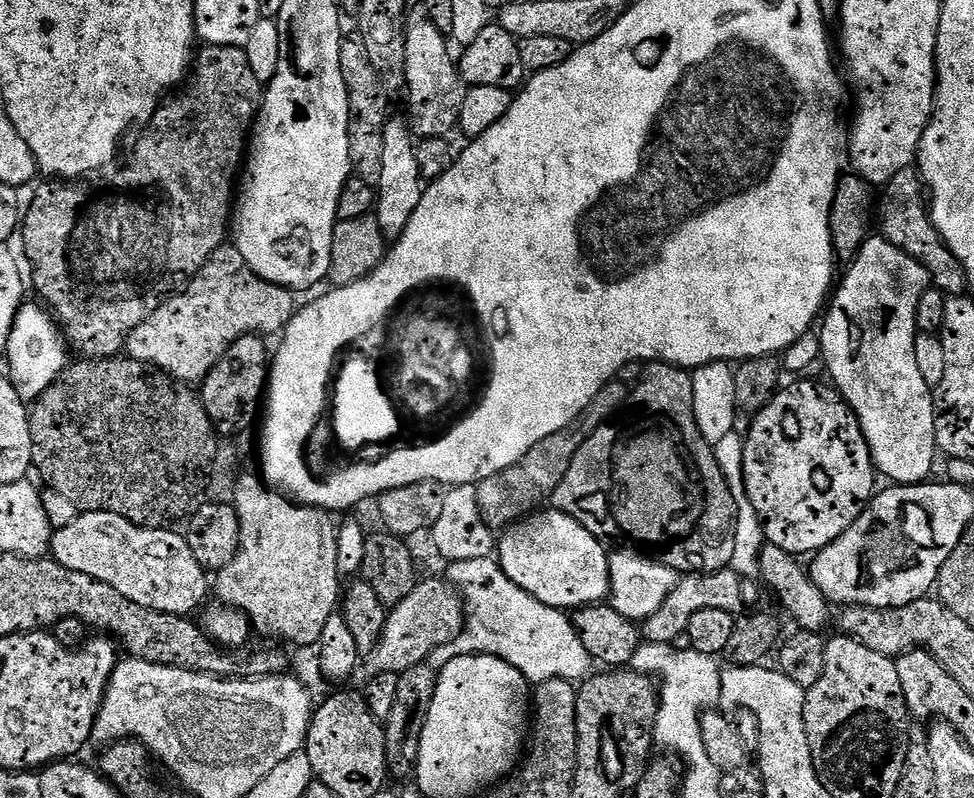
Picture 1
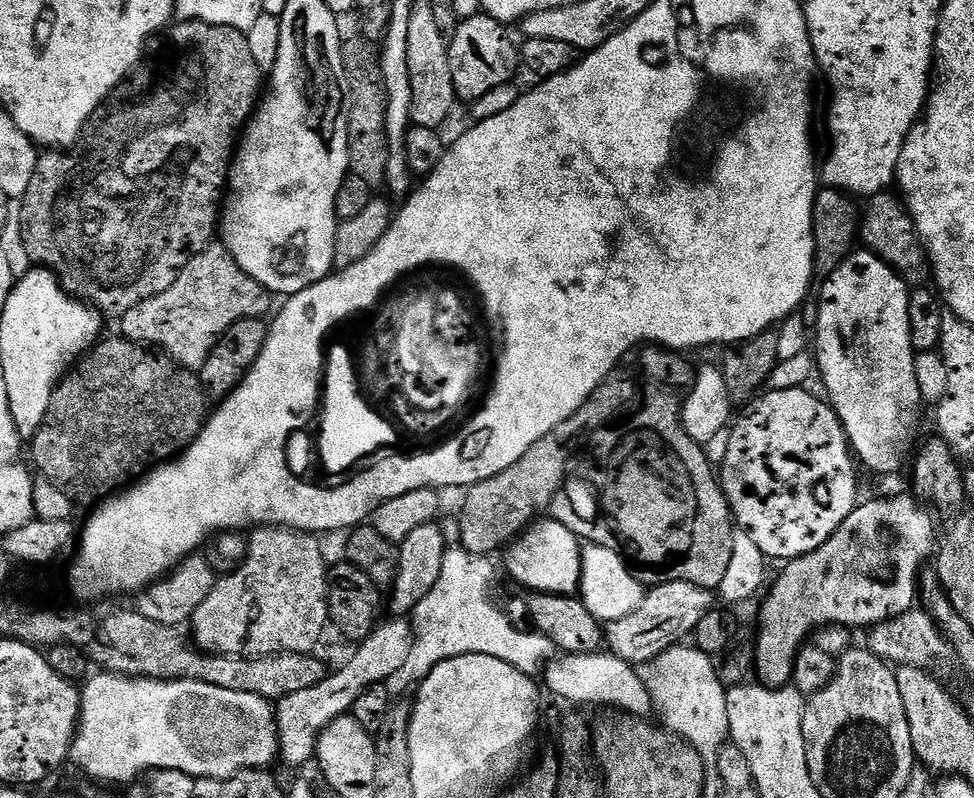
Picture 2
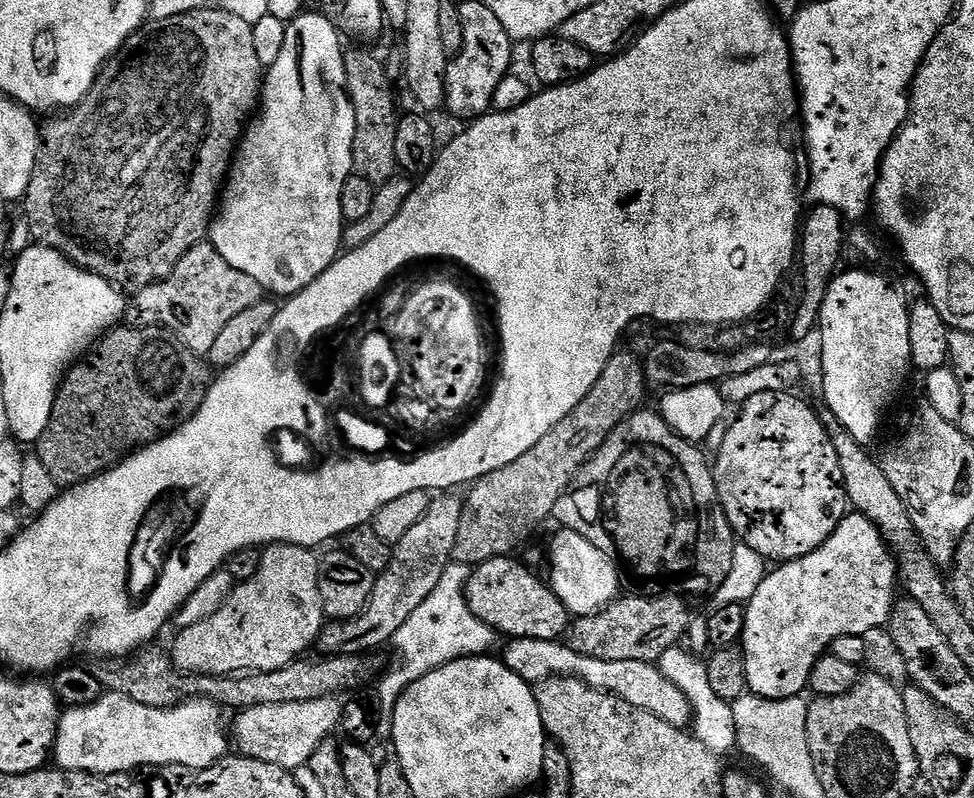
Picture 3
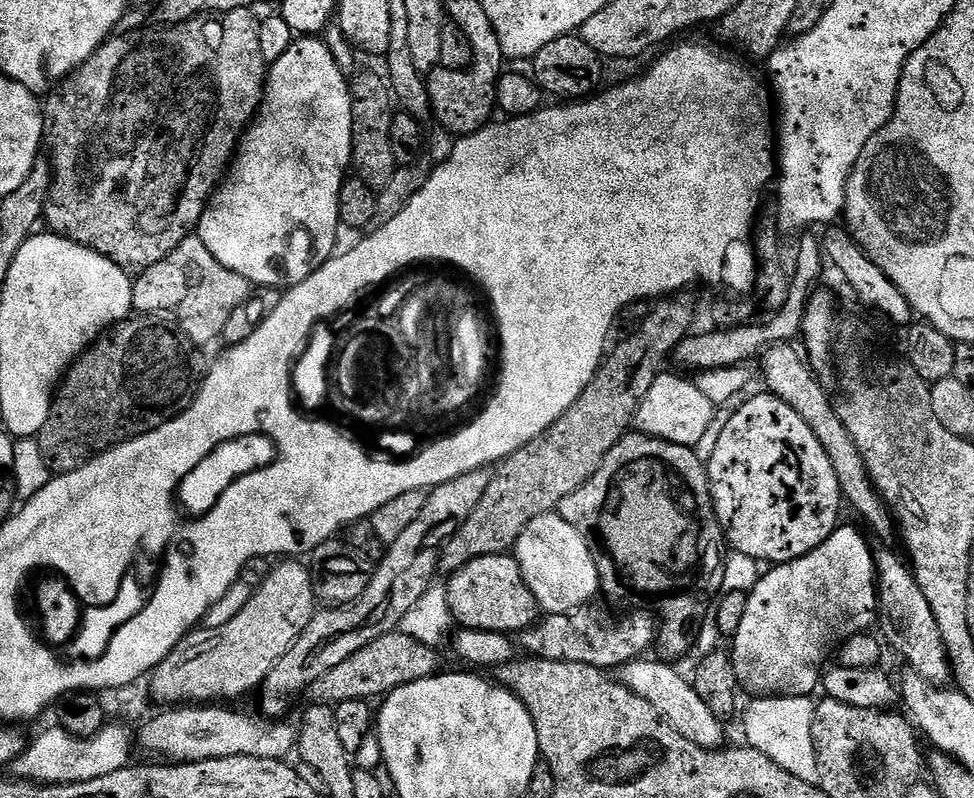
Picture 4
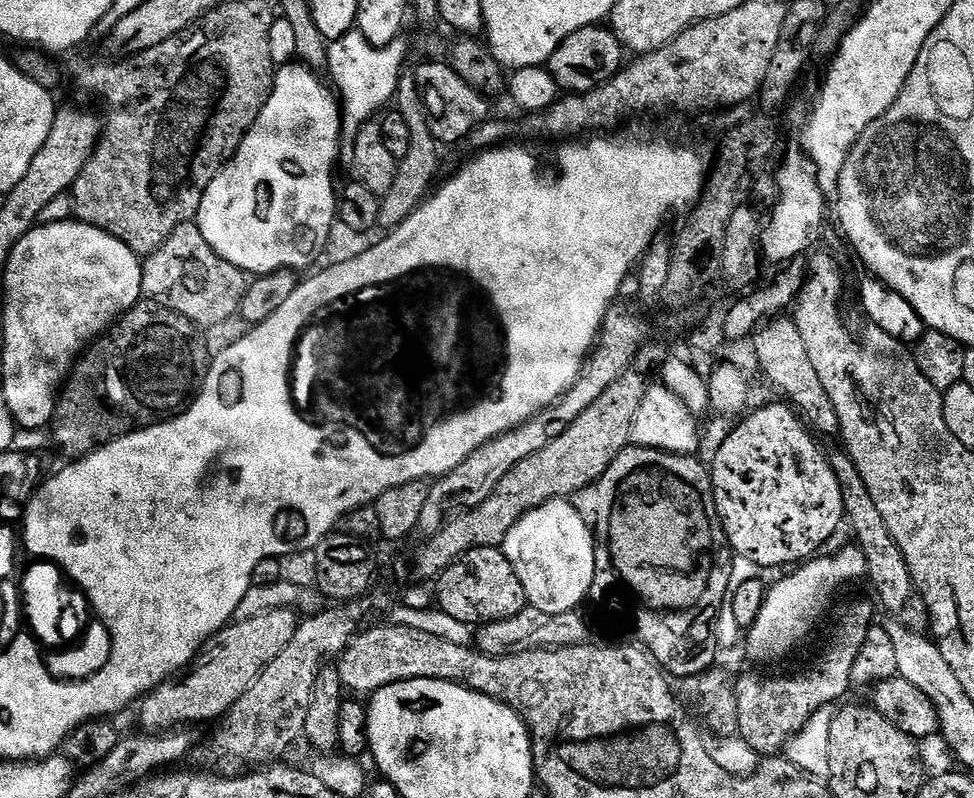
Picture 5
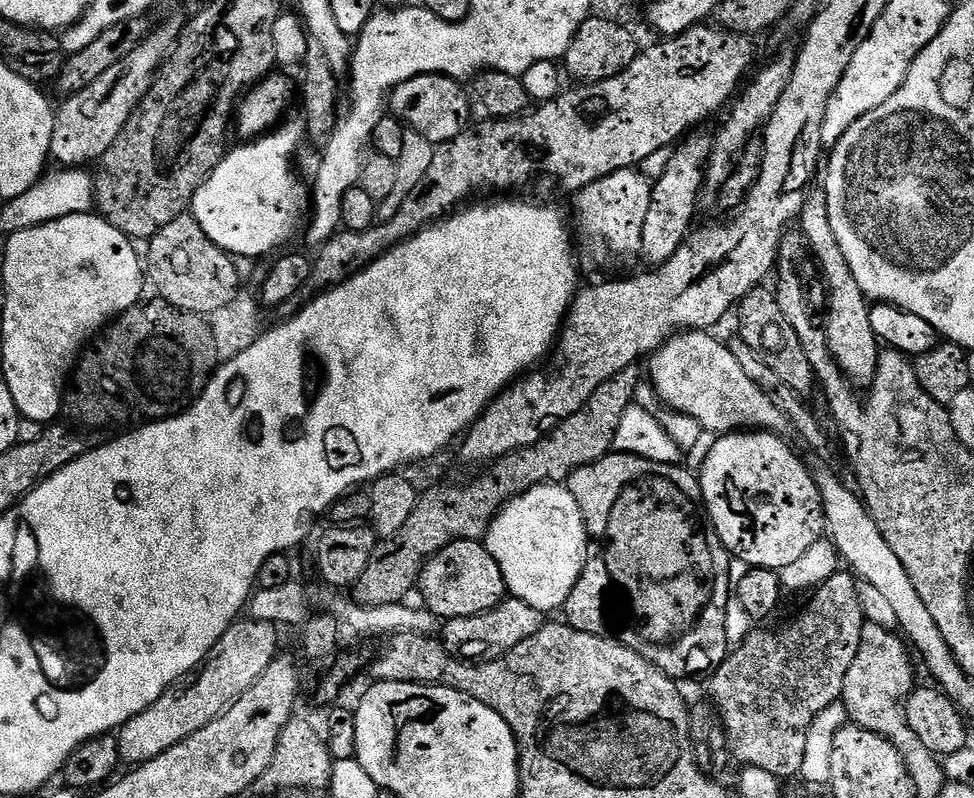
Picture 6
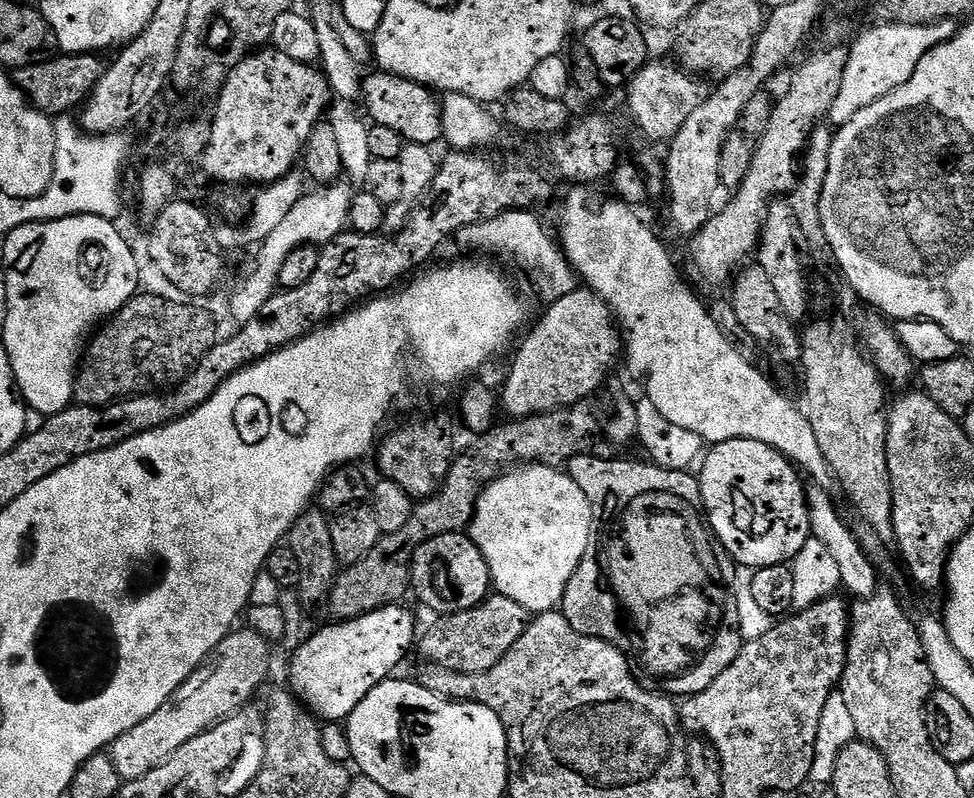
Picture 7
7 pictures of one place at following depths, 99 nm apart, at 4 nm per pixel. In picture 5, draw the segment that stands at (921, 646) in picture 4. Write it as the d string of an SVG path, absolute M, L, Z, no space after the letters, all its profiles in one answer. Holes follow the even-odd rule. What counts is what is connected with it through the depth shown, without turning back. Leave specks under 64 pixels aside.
M842 450L829 453L831 470L835 474L842 490L842 500L845 512L845 519L848 526L851 526L856 540L855 543L863 551L866 558L867 579L871 580L886 613L891 619L898 621L900 624L912 629L914 632L925 633L931 625L928 607L920 596L913 582L913 576L906 566L906 560L902 557L902 552L897 543L890 537L890 532L886 529L886 524L882 519L882 514L878 511L870 492L866 488L861 475L858 474L857 467L854 466L853 460Z

